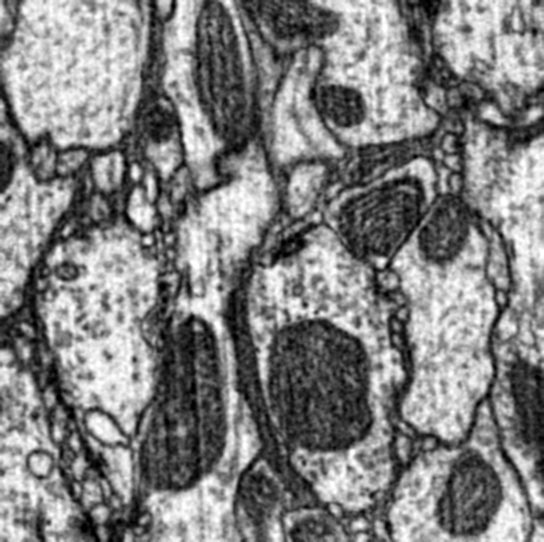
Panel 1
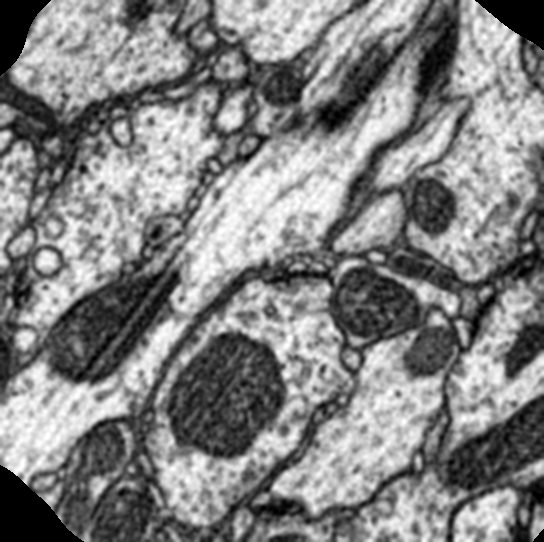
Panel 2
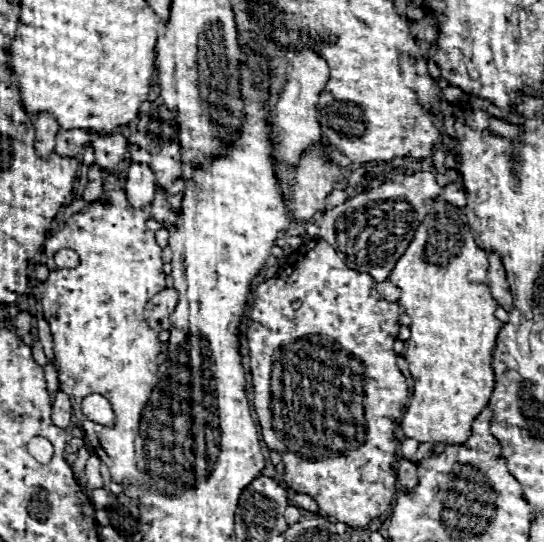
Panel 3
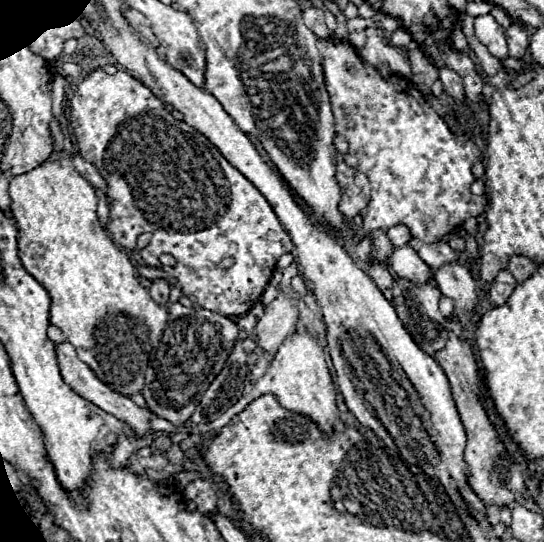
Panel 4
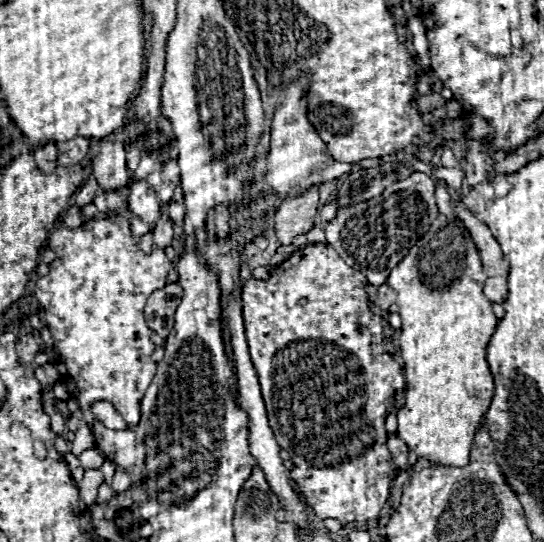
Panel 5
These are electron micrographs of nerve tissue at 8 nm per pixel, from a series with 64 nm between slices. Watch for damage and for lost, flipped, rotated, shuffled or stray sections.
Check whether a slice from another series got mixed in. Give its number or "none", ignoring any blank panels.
none

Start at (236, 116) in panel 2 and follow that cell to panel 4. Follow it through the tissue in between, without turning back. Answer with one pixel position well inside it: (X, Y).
(405, 263)

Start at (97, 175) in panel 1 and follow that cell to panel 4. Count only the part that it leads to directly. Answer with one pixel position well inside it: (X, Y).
(453, 280)

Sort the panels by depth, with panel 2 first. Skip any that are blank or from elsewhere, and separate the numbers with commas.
2, 3, 1, 5, 4

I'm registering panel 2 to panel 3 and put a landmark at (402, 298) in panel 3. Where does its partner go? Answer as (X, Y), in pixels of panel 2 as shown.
(354, 376)

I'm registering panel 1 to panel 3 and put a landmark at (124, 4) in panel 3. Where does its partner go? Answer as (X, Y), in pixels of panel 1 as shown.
(123, 18)

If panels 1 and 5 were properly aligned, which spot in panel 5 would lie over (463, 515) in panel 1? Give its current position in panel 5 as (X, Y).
(462, 529)

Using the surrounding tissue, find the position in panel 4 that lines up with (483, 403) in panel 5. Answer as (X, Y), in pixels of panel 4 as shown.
(24, 246)

